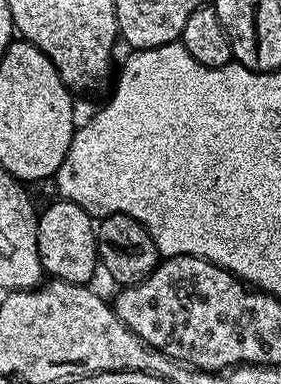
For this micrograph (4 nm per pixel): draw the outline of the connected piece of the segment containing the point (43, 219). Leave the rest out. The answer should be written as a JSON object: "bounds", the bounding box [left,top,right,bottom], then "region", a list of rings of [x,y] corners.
{"bounds":[38,201,99,284],"region":[[[57,201],[38,215],[38,256],[43,272],[50,279],[65,283],[89,284],[94,270],[99,270],[98,232],[95,220],[80,205]]]}

